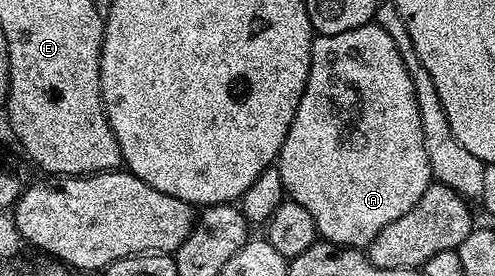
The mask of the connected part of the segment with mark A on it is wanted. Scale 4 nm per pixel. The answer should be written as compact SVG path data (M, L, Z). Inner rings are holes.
M376 24L349 28L349 32L336 34L320 34L311 40L311 63L309 76L305 84L305 92L297 104L297 112L293 116L293 124L285 136L285 144L281 144L277 159L279 175L283 181L283 189L290 201L301 204L309 216L313 216L313 224L317 224L319 238L324 243L332 242L335 248L366 248L393 220L405 216L425 196L425 192L433 184L429 156L425 156L425 136L421 136L421 112L417 108L417 96L413 88L413 80L409 80L409 72L405 68L405 60L401 60L401 52L397 52L397 44L384 28Z

